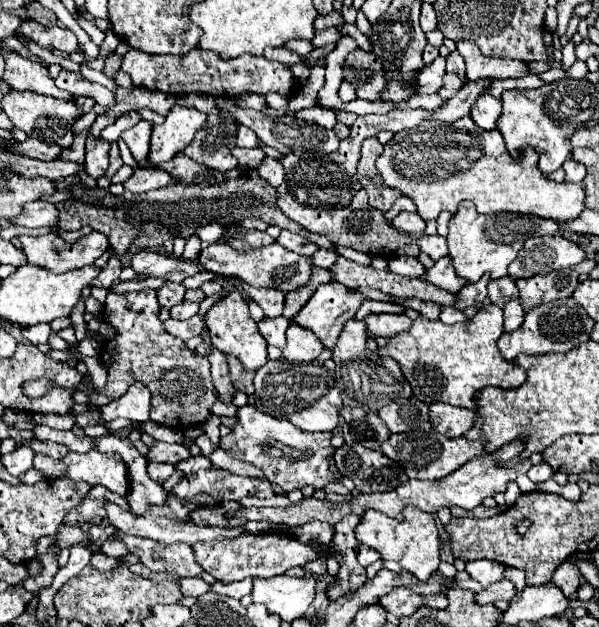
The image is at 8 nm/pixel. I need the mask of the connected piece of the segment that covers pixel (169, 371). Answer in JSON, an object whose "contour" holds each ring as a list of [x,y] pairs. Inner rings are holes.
{"contour":[[[155,291],[141,293],[109,293],[103,307],[105,321],[115,329],[115,337],[105,341],[101,349],[101,361],[107,367],[107,383],[101,391],[83,377],[77,391],[89,393],[89,407],[101,407],[113,399],[119,399],[129,385],[141,381],[149,387],[151,395],[151,419],[159,425],[185,431],[185,425],[197,425],[211,413],[211,405],[217,399],[215,387],[209,375],[207,357],[191,351],[181,339],[169,335],[159,321],[159,303]]]}

